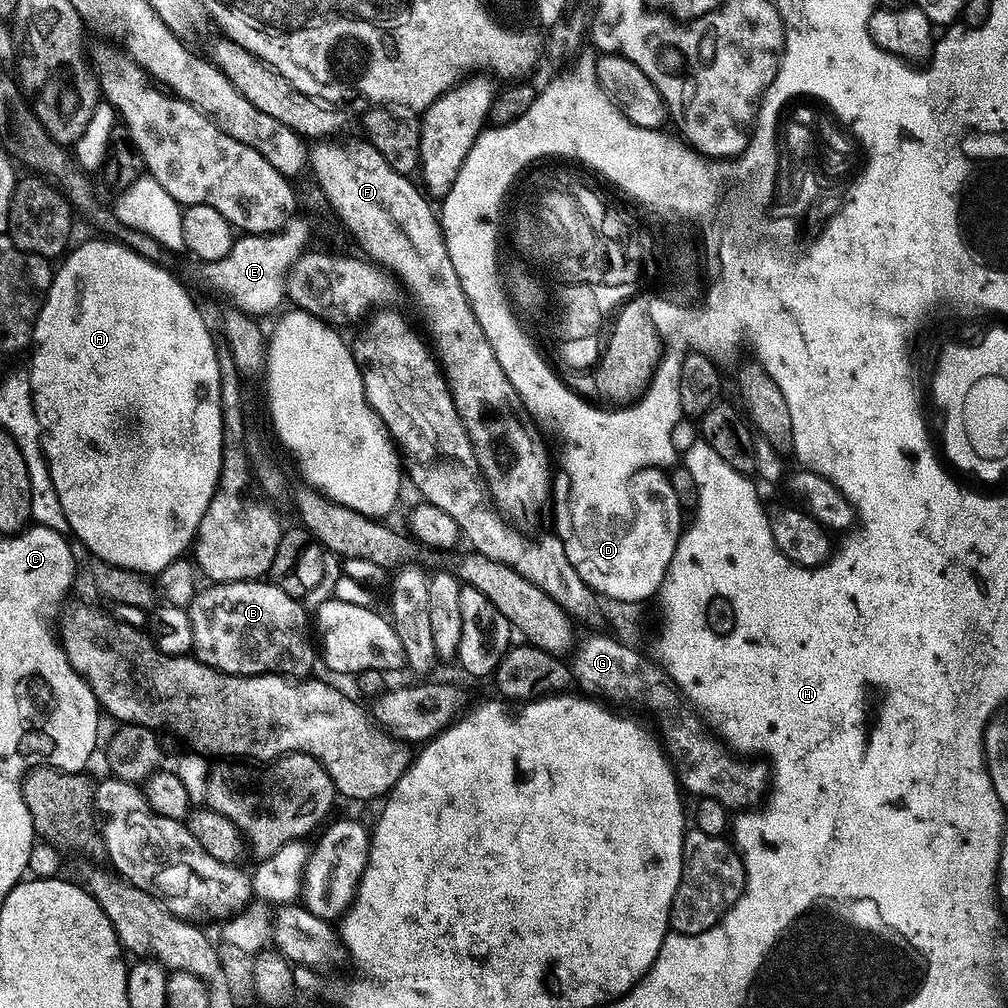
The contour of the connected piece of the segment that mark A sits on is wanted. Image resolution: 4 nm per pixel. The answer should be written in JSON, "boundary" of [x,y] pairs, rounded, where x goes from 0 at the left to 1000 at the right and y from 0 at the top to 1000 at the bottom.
{"boundary":[[[110,236],[97,237],[87,238],[75,247],[72,245],[63,255],[63,263],[55,267],[48,295],[38,312],[32,332],[34,344],[31,346],[32,365],[27,366],[28,377],[32,381],[32,398],[44,438],[44,453],[48,455],[50,474],[54,478],[54,486],[58,486],[62,506],[65,506],[67,528],[72,533],[75,531],[96,556],[127,563],[131,567],[158,569],[163,563],[180,555],[186,544],[188,547],[191,543],[200,510],[204,510],[204,502],[208,502],[218,477],[222,441],[218,357],[214,354],[214,341],[210,338],[210,329],[201,312],[194,307],[189,292],[170,274],[171,270],[166,265],[139,255]]]}

